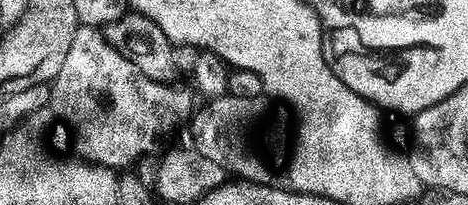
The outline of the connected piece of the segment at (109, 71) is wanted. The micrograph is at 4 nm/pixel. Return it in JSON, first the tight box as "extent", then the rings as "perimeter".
{"extent":[51,25,196,170],"perimeter":[[[79,25],[76,36],[68,50],[63,67],[51,85],[51,101],[61,118],[74,132],[75,154],[81,161],[91,162],[115,170],[126,170],[147,159],[158,148],[160,136],[170,133],[181,123],[193,117],[196,101],[191,87],[176,85],[176,82],[163,83],[144,76],[142,72],[122,53],[116,52],[107,43],[106,35],[95,26]]]}

